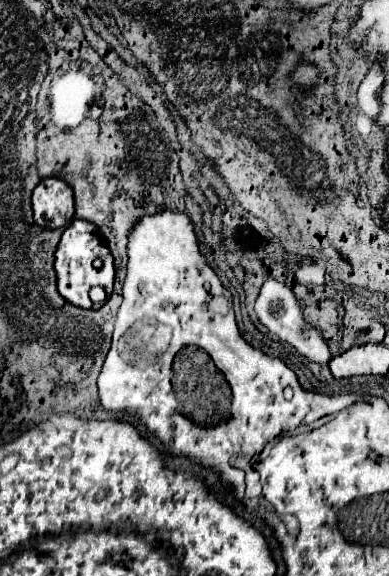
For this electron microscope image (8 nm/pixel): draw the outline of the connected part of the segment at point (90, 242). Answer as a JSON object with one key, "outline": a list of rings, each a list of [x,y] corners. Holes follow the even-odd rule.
{"outline":[[[71,220],[71,224],[65,228],[61,242],[55,252],[55,272],[57,272],[57,288],[59,294],[71,302],[73,306],[79,308],[95,308],[95,304],[89,298],[91,286],[103,286],[107,294],[113,290],[113,280],[115,280],[115,268],[113,268],[113,256],[95,224],[87,220]],[[103,258],[103,268],[97,270],[93,268],[93,260]]]}

